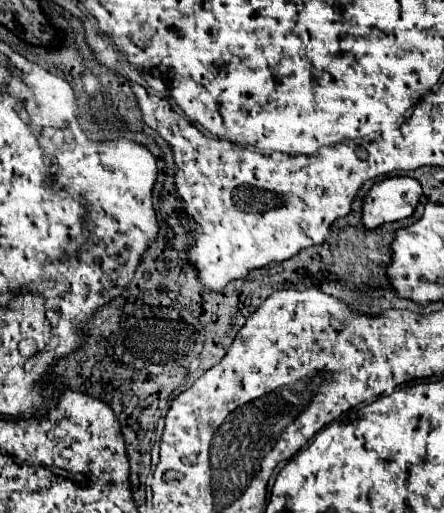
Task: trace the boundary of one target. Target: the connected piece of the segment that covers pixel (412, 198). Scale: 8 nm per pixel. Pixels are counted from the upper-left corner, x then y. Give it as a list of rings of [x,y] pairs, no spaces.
[[[387,177],[375,183],[363,197],[363,227],[375,229],[383,223],[413,215],[421,199],[421,185],[411,177]]]

